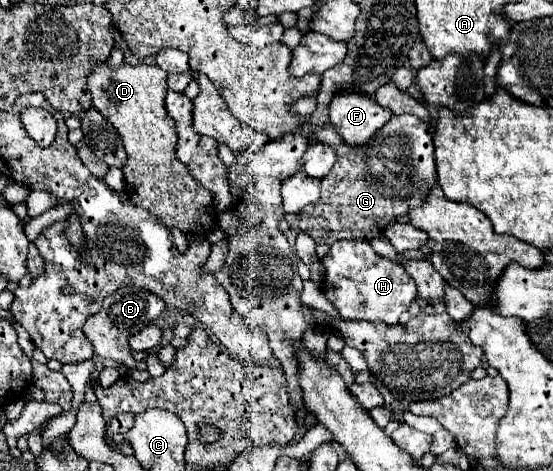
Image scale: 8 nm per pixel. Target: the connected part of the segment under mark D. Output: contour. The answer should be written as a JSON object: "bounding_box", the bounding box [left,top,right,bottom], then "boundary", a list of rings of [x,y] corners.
{"bounding_box":[88,62,218,236],"boundary":[[[106,62],[88,76],[88,90],[94,108],[118,130],[128,154],[124,166],[126,194],[130,200],[152,212],[166,228],[178,228],[184,234],[206,236],[218,226],[218,212],[214,212],[214,196],[202,188],[186,164],[178,164],[174,156],[176,132],[174,120],[166,112],[166,72],[160,66],[122,64],[112,70]]]}

